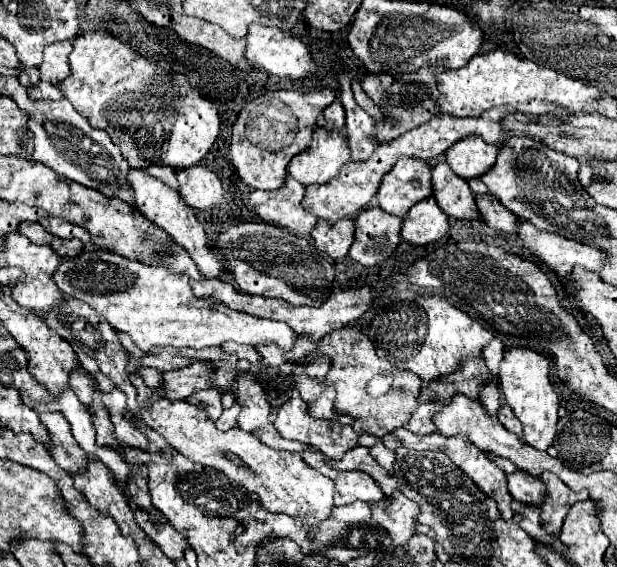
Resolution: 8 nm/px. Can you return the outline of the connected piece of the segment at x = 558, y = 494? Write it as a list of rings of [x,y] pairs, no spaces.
[[[544,472],[540,476],[540,480],[544,480],[546,488],[548,488],[548,500],[542,504],[542,522],[548,526],[546,530],[550,534],[558,534],[560,526],[564,524],[564,518],[568,514],[568,510],[572,508],[574,502],[578,500],[586,500],[588,492],[572,492],[558,476],[554,476],[552,472]]]

